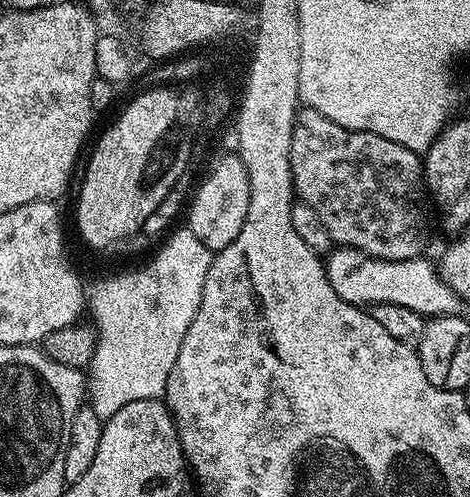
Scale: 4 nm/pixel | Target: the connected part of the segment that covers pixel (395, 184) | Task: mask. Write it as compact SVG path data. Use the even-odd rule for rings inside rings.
M299 109L297 119L292 132L292 148L290 149L290 163L292 164L292 180L294 181L294 193L301 201L306 202L324 220L324 228L328 228L331 243L339 247L350 246L354 250L364 252L373 258L384 260L408 260L419 257L426 246L426 202L428 206L428 194L426 180L422 172L423 159L420 154L404 148L404 144L396 144L392 140L384 140L384 136L376 136L372 132L363 130L349 130L324 116L315 110Z

